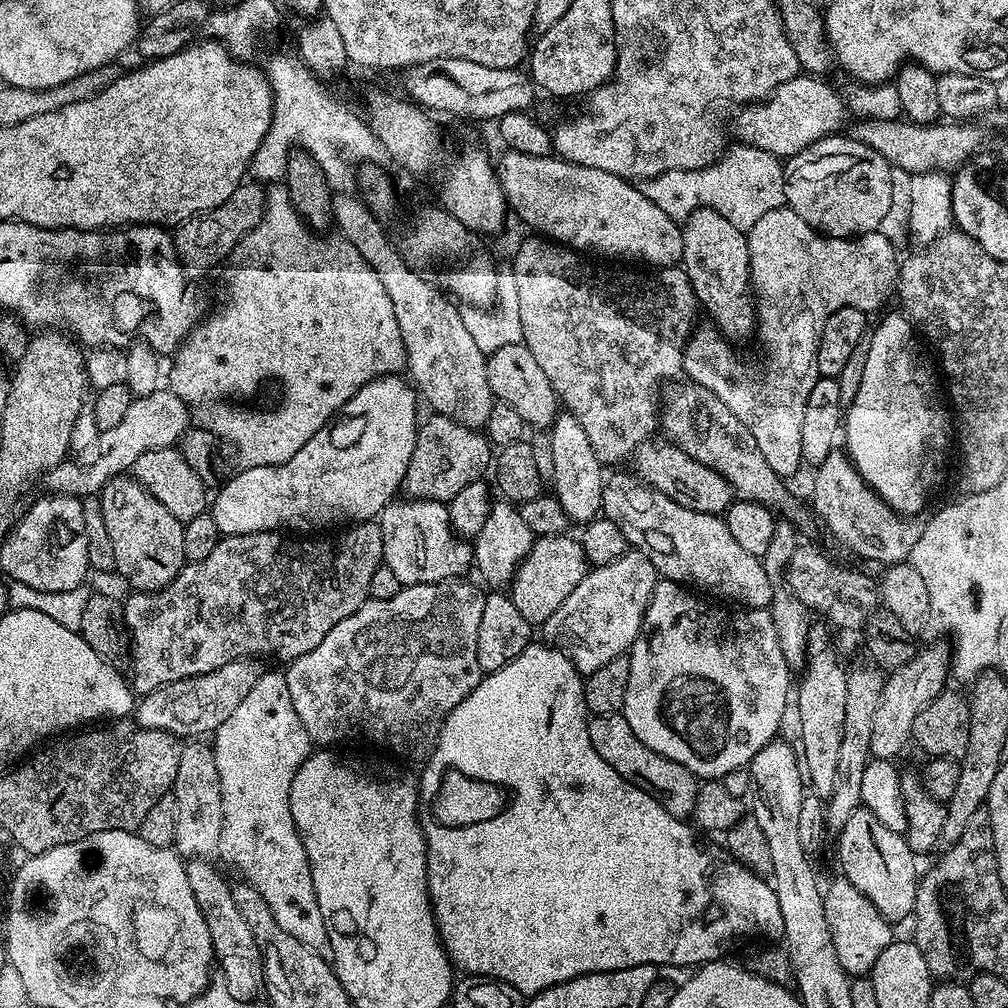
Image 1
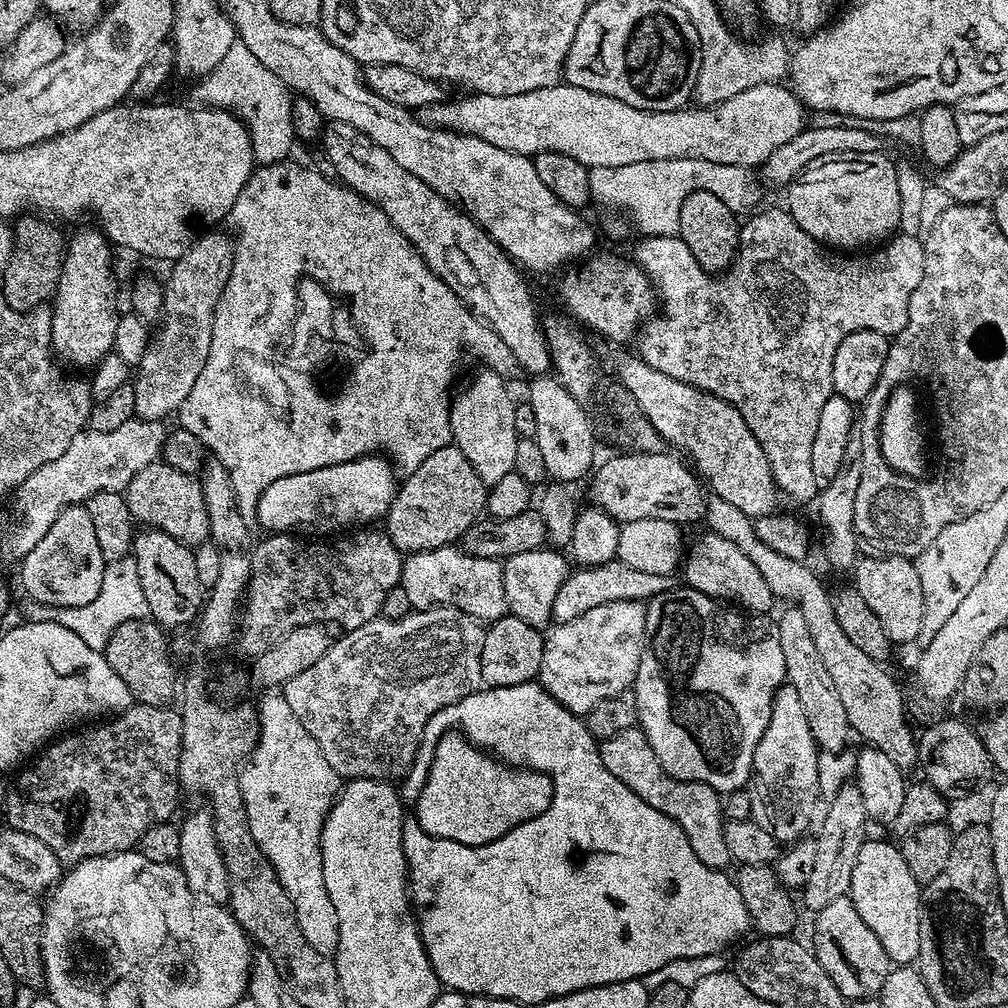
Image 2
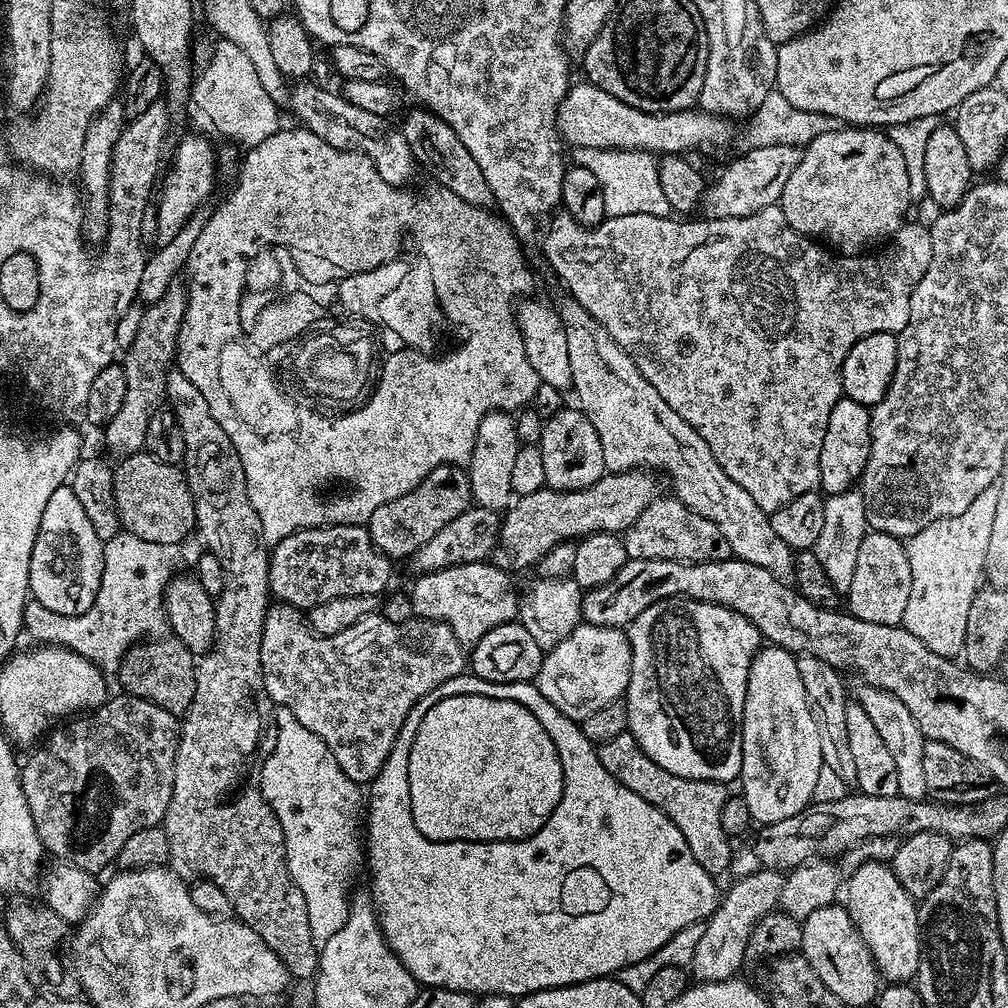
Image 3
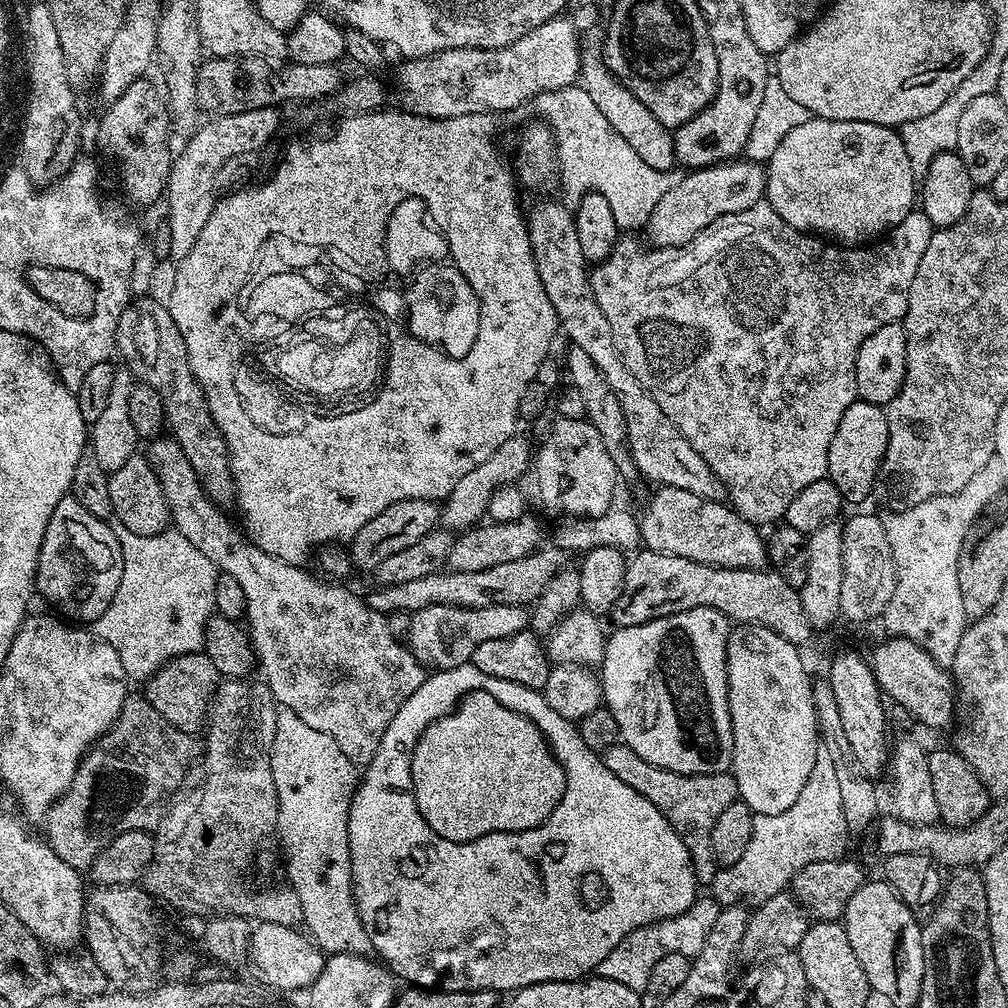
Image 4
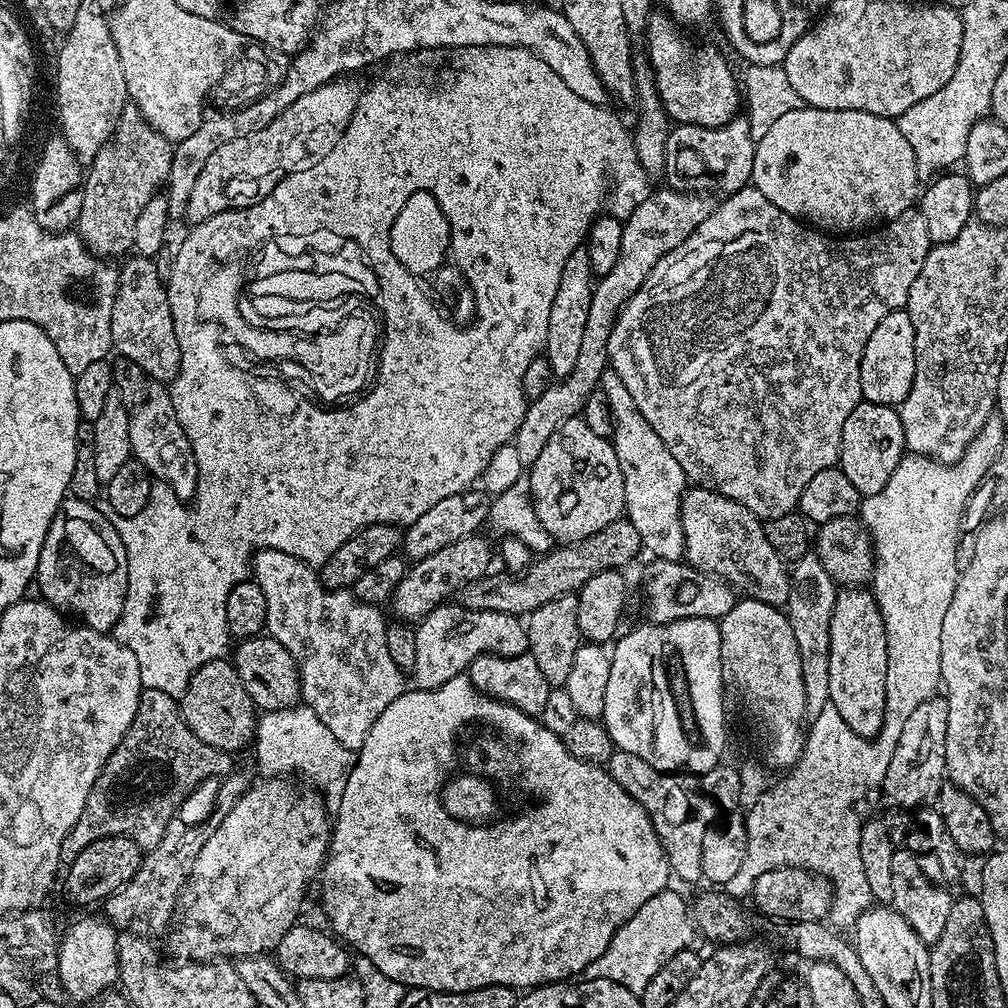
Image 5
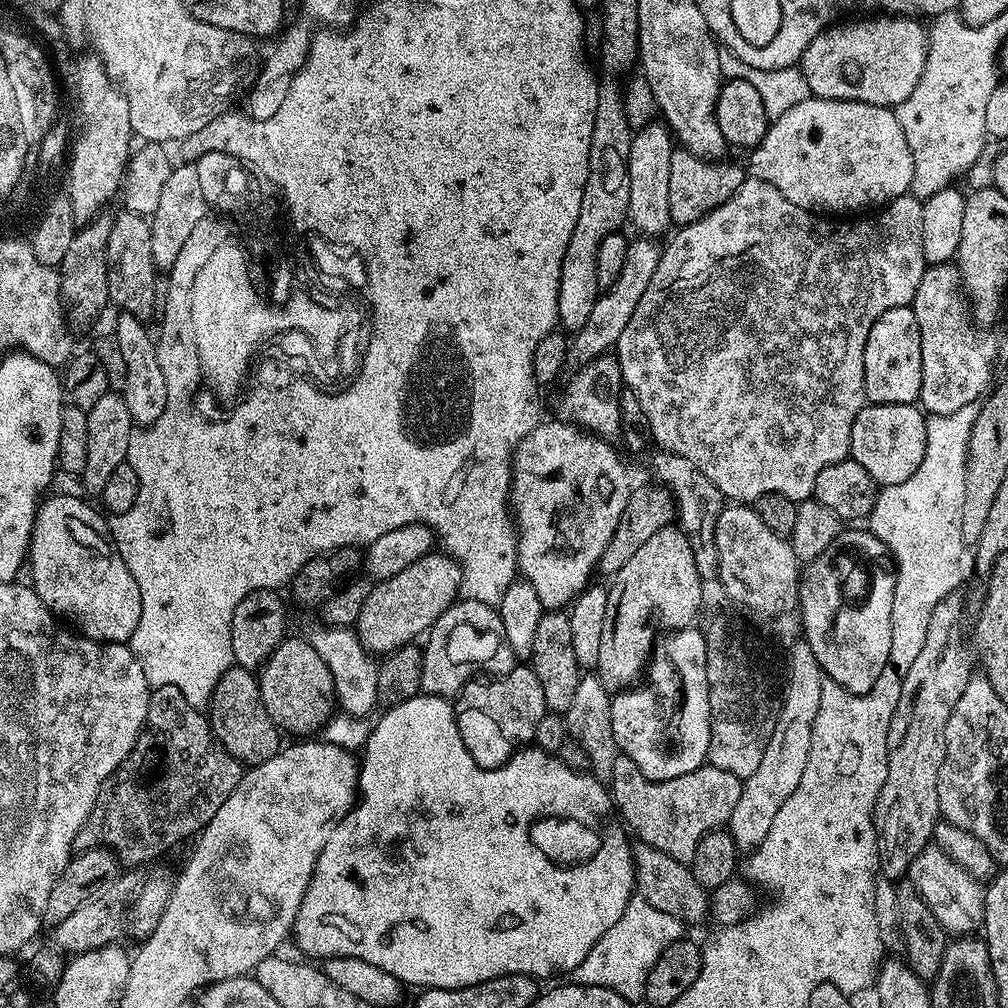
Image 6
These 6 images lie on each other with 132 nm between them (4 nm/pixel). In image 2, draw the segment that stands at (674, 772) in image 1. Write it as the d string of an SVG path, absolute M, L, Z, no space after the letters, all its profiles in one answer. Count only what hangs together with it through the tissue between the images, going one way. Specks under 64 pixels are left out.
M639 726L621 730L613 737L599 741L599 746L602 766L606 766L606 770L618 778L618 782L630 786L630 790L634 790L634 794L638 794L646 806L654 806L654 810L673 820L682 834L686 834L690 850L698 854L698 862L717 870L727 869L727 864L733 863L724 837L726 817L721 793L715 792L708 784L697 780L679 780L669 774L662 762L658 762L646 734Z

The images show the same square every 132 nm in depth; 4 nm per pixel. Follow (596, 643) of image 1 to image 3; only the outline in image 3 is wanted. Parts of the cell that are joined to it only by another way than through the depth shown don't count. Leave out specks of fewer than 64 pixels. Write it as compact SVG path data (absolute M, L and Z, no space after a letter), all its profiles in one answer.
M579 623L569 637L563 638L553 649L545 651L544 661L535 678L536 689L566 718L581 722L602 710L607 704L619 701L627 693L632 669L632 651L628 634L624 628L607 628L593 624Z

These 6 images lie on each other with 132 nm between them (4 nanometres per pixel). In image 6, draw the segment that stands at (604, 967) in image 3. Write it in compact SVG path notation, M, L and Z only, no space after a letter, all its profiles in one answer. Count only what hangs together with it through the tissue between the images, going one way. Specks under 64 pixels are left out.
M419 694L410 697L410 699L403 701L401 704L391 705L388 710L389 712L380 721L375 721L372 724L372 733L368 736L368 744L372 746L376 744L376 769L373 770L372 777L364 776L361 780L359 777L358 788L362 795L357 799L353 807L349 808L343 816L339 817L327 829L324 845L316 859L316 867L312 869L312 876L308 879L308 888L304 891L304 897L300 902L300 909L296 915L294 940L296 936L297 946L308 955L305 956L308 958L316 958L312 956L320 956L319 958L330 956L362 958L362 962L370 962L370 966L378 966L382 970L386 970L386 974L394 974L394 978L399 980L401 985L417 984L417 989L420 990L425 988L472 988L476 984L481 984L482 982L493 980L506 974L526 974L527 976L537 978L556 976L559 972L569 974L590 954L591 948L598 940L618 922L623 911L626 910L627 903L630 902L634 895L636 875L632 869L632 844L630 843L630 839L628 840L629 833L626 831L625 825L618 819L618 813L612 803L612 793L606 787L605 781L597 780L595 776L589 774L587 771L571 769L570 766L563 764L560 761L560 757L556 754L544 752L541 748L535 746L525 746L517 750L501 768L483 768L482 766L478 766L478 762L474 762L474 758L470 758L470 754L462 742L462 734L456 725L457 711L443 696Z

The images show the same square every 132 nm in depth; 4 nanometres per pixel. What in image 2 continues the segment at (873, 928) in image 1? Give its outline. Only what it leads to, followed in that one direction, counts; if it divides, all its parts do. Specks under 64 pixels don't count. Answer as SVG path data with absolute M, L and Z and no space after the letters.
M851 896L834 898L830 906L815 913L816 929L812 932L811 947L816 953L816 960L830 974L834 986L849 1001L866 1000L879 997L882 986L890 971L890 961L882 942L874 935L874 930L862 922L858 910L854 910Z

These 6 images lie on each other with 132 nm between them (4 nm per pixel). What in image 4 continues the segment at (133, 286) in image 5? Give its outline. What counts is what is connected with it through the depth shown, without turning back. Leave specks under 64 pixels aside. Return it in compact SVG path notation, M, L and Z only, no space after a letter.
M143 295L133 299L124 307L118 318L115 351L118 356L124 359L123 367L131 372L139 383L150 386L161 398L167 427L172 427L170 434L173 439L180 443L186 458L190 458L190 466L194 466L194 474L198 474L208 499L219 506L231 505L236 498L236 483L232 477L232 462L228 459L226 438L220 432L220 427L214 422L202 386L190 370L190 358L186 354L186 342L182 338L182 334L178 334L178 326L174 326L174 318L170 314L167 303L160 301L159 304L158 301L151 300L151 298L151 295Z

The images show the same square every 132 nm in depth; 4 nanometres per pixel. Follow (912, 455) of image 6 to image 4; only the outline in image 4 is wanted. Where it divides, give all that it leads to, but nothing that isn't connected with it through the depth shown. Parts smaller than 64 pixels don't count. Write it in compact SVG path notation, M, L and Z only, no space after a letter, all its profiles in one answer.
M857 398L842 414L838 430L834 430L834 438L830 438L827 479L838 486L838 494L845 505L860 504L871 494L872 488L874 492L878 484L880 463L886 454L887 441L888 413L881 405Z

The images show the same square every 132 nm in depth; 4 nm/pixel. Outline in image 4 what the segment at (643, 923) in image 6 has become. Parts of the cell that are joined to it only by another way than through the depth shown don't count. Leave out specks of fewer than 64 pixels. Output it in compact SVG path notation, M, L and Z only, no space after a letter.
M704 894L697 897L682 914L636 928L599 963L597 975L608 981L619 982L635 992L643 992L646 981L659 959L667 954L682 954L683 957L691 959L701 952L720 909L721 905L715 899Z

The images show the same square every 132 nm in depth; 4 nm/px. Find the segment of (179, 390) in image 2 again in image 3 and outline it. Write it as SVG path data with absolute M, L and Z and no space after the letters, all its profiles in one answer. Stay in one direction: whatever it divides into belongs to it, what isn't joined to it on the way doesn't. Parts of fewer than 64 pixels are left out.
M173 282L162 298L149 303L143 309L144 317L138 332L122 356L122 367L126 374L126 399L118 414L108 424L103 425L104 440L119 454L131 454L144 448L146 434L153 417L157 415L156 407L166 400L166 382L170 365L178 356L180 328L186 322L188 311L188 290L183 283Z

